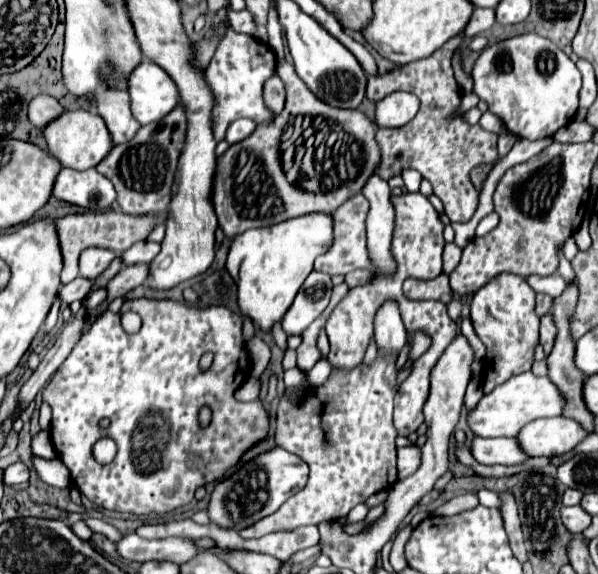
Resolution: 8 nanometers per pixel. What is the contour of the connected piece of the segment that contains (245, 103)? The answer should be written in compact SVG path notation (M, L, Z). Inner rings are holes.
M228 19L224 21L224 35L218 41L214 57L206 69L206 81L216 97L216 139L224 141L226 129L236 119L252 119L256 125L266 125L274 121L274 113L264 103L264 83L276 73L276 55L272 47L258 41L252 35L244 35L232 29Z

